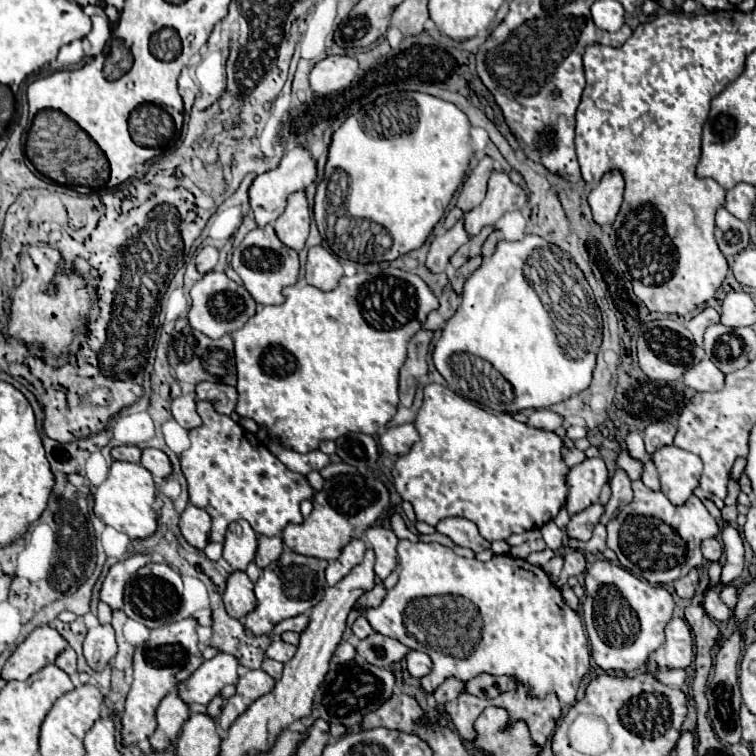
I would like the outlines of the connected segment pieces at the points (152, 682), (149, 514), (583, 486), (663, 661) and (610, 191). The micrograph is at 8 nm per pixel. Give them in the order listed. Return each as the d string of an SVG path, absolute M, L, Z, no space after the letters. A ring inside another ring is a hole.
M181 619L181 621L169 623L165 627L153 629L151 637L145 641L145 645L141 645L135 651L135 661L133 661L135 675L133 675L131 691L127 695L125 711L121 717L121 725L123 725L121 733L127 743L143 741L155 731L155 727L157 727L155 709L157 709L159 701L167 693L171 693L179 681L185 681L203 663L203 657L197 649L195 627L197 627L195 619Z
M115 461L109 469L109 477L95 489L95 515L109 527L125 533L131 539L145 539L157 529L155 511L151 509L155 501L155 485L151 473L139 463Z
M601 457L585 459L583 463L571 467L567 475L569 495L565 503L569 515L575 515L593 505L605 483L607 483L607 467Z
M673 617L665 627L665 643L653 653L659 667L689 667L693 661L691 629L681 617Z
M609 171L603 175L599 185L589 193L589 205L599 225L605 227L607 223L615 221L619 207L623 203L623 191L625 191L625 181L621 171Z

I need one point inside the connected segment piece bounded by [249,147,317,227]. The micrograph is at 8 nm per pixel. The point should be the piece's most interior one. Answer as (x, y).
(267, 195)

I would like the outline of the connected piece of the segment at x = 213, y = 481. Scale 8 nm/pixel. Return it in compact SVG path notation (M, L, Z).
M197 401L203 425L189 431L191 447L181 453L181 471L189 485L189 503L205 509L211 519L211 541L223 543L231 521L245 519L259 535L281 535L287 523L301 523L299 503L313 497L305 475L287 469L253 433L229 415L215 411L211 401Z

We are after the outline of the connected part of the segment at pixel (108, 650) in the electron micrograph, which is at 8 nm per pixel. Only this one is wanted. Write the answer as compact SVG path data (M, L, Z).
M99 625L91 629L83 643L83 657L93 671L103 671L117 653L115 631L111 625Z

